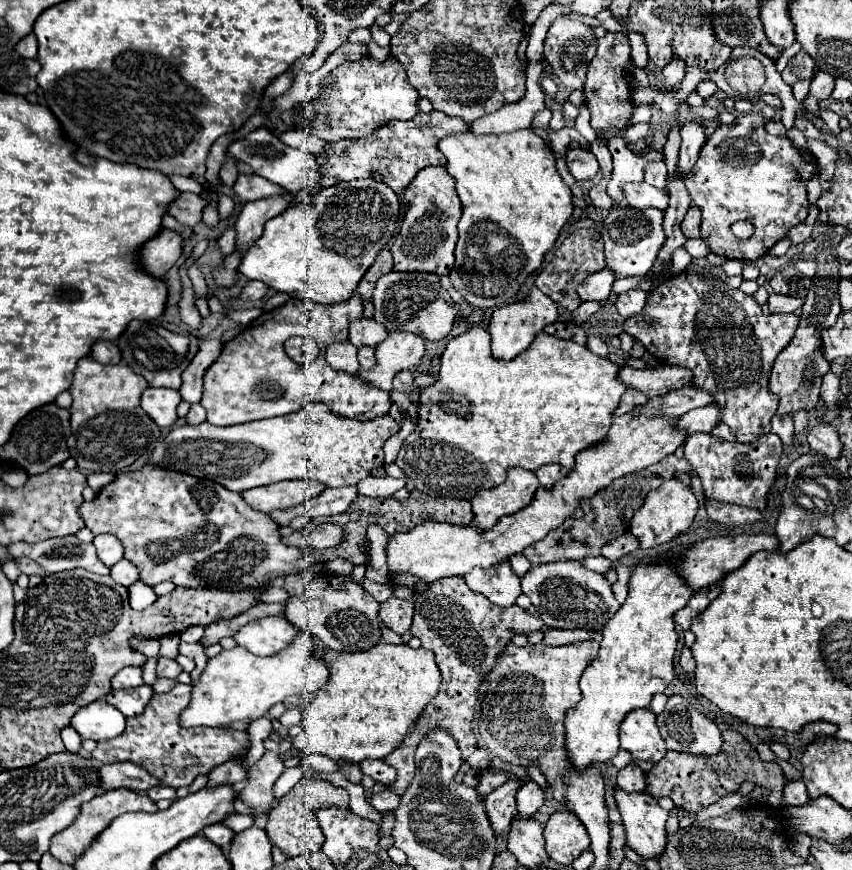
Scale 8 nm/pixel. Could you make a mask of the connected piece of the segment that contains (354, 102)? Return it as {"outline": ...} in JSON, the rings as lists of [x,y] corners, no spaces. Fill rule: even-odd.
{"outline":[[[366,55],[360,61],[346,61],[334,69],[336,83],[326,87],[326,97],[316,101],[318,117],[308,127],[316,137],[324,141],[340,139],[360,139],[374,133],[380,125],[402,119],[408,121],[418,115],[418,91],[408,83],[408,75],[400,61],[388,57],[378,63],[374,57]]]}

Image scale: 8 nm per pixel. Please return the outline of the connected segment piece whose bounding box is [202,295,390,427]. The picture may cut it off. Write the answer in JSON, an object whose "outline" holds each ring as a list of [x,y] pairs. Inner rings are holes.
{"outline":[[[358,295],[336,305],[316,305],[300,299],[288,299],[276,311],[264,313],[238,337],[234,337],[230,343],[224,343],[218,361],[206,371],[202,395],[202,405],[208,411],[206,421],[218,427],[238,425],[294,413],[306,403],[325,403],[330,405],[334,413],[358,421],[388,413],[390,401],[386,391],[364,383],[356,375],[332,369],[324,359],[326,345],[334,341],[348,341],[348,325],[360,317],[362,299]],[[292,335],[312,337],[318,343],[320,355],[314,363],[302,365],[286,355],[284,341]]]}

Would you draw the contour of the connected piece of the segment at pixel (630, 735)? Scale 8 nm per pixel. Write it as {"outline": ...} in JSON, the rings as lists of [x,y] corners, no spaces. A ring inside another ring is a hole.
{"outline":[[[634,709],[626,715],[620,725],[620,743],[622,749],[632,753],[634,761],[658,763],[666,753],[656,727],[656,715],[650,709]]]}

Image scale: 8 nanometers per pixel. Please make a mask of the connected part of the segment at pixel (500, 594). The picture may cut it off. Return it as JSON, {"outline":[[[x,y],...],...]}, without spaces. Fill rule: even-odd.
{"outline":[[[508,561],[494,565],[492,569],[476,567],[464,579],[472,591],[482,593],[498,607],[510,607],[522,593],[520,577],[512,571]]]}

